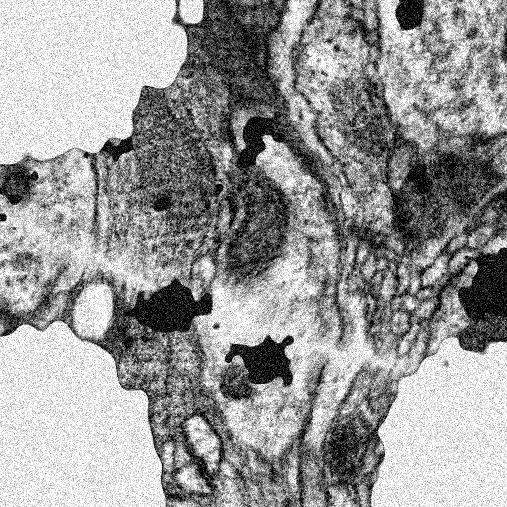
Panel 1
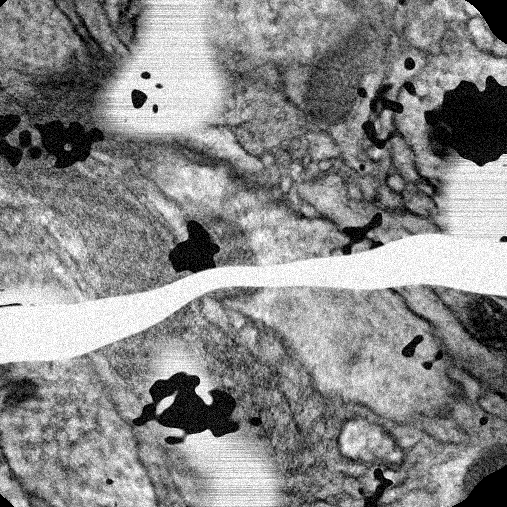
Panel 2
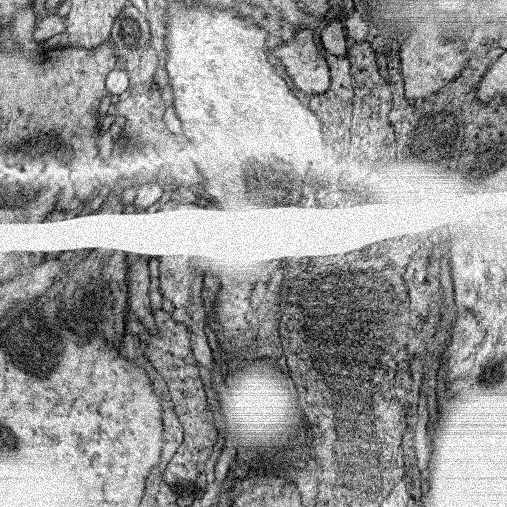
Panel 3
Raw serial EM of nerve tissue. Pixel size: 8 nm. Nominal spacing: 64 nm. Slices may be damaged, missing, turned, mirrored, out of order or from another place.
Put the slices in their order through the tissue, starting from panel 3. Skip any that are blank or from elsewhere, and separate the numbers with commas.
3, 2, 1

